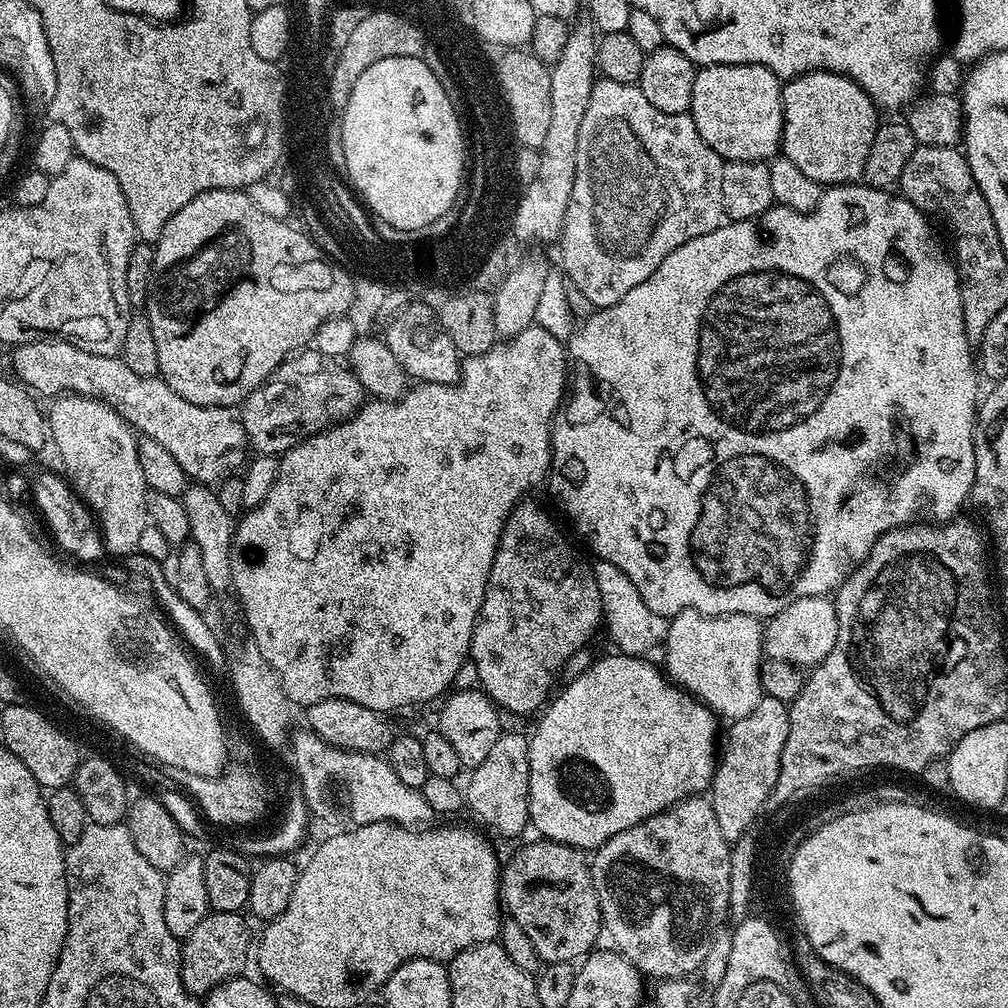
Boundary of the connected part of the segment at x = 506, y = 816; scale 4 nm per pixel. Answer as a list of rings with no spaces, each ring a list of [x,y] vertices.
[[[501,731],[498,742],[494,742],[492,749],[486,753],[486,759],[477,767],[471,769],[466,787],[466,808],[472,811],[488,828],[493,828],[500,836],[516,836],[525,827],[529,827],[528,819],[528,774],[530,762],[528,761],[527,735],[520,732]]]

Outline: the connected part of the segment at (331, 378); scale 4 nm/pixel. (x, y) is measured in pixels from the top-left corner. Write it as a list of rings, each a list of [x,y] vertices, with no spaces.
[[[301,350],[281,362],[267,380],[244,399],[238,411],[248,435],[249,449],[261,456],[279,458],[315,432],[347,420],[365,400],[364,387],[351,368],[315,350]]]

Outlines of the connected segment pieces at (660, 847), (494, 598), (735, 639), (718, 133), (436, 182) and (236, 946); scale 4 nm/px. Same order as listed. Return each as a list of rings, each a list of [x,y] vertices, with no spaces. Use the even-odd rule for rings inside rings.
[[[700,794],[677,800],[665,812],[622,830],[622,834],[614,834],[595,849],[590,860],[602,928],[612,939],[611,947],[627,958],[637,972],[653,976],[656,982],[699,973],[702,958],[710,950],[710,938],[721,927],[720,919],[728,916],[731,853],[730,842],[722,838],[718,818],[714,818],[711,799]]]
[[[532,498],[521,500],[504,523],[498,550],[490,566],[484,601],[472,631],[470,664],[476,667],[479,687],[497,709],[505,713],[513,712],[516,716],[539,713],[545,707],[548,691],[556,676],[558,680],[561,675],[564,663],[575,652],[589,647],[588,639],[601,624],[600,595],[592,564],[576,553],[575,546],[560,533],[559,526],[548,517],[546,509],[539,508]]]
[[[692,608],[679,612],[668,621],[668,633],[662,645],[664,652],[663,671],[677,688],[683,688],[701,704],[706,705],[717,717],[731,722],[746,718],[754,706],[758,706],[760,697],[760,665],[765,659],[762,624],[757,617],[746,614],[729,616],[705,616]]]
[[[710,64],[701,67],[694,78],[690,115],[698,134],[725,162],[729,160],[771,161],[781,151],[784,135],[782,81],[761,64]]]
[[[382,58],[382,62],[374,62],[358,82],[354,82],[354,90],[345,106],[341,118],[341,146],[344,148],[343,167],[348,167],[351,187],[358,193],[359,199],[366,205],[367,211],[377,220],[384,220],[389,229],[398,231],[416,231],[425,228],[435,219],[442,217],[450,210],[454,194],[458,194],[458,130],[459,118],[455,114],[456,106],[446,96],[446,91],[439,84],[426,62],[418,58]]]
[[[209,911],[208,916],[202,918],[202,922],[198,922],[198,926],[194,926],[194,930],[190,930],[188,936],[183,937],[180,950],[180,977],[185,992],[207,994],[227,980],[235,980],[245,971],[244,963],[247,960],[249,963],[250,945],[254,936],[248,933],[248,924],[244,918],[238,912]]]

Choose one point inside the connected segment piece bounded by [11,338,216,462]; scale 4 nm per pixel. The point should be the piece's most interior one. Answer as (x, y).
(52, 367)

